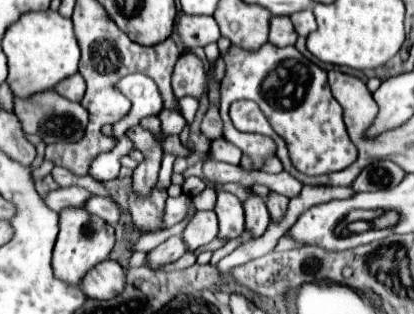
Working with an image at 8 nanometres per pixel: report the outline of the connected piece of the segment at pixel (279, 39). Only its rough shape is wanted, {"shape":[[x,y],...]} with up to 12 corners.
{"shape":[[273,17],[269,41],[277,47],[295,45],[297,33],[289,17]]}

